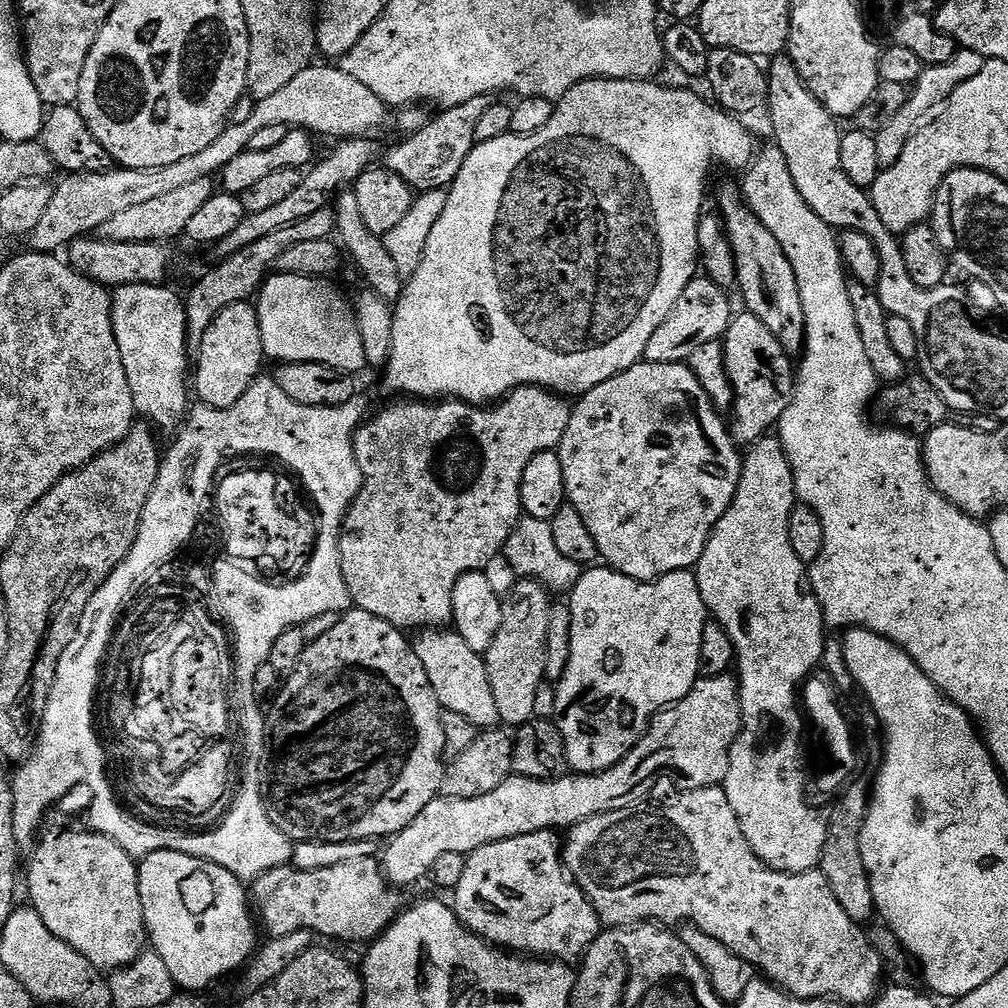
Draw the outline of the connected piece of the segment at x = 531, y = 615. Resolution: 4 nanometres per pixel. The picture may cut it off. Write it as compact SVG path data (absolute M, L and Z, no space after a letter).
M520 578L511 592L503 597L498 634L494 634L490 650L483 653L501 725L519 726L534 717L534 697L538 695L538 686L546 680L546 630L550 630L550 610L553 606L548 596L549 589L537 580Z

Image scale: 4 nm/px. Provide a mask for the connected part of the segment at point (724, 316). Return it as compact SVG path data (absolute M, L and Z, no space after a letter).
M696 275L690 286L682 290L682 298L678 298L674 310L670 310L666 322L662 322L662 326L654 330L650 342L646 342L644 360L650 364L682 364L688 361L694 350L698 350L698 346L723 338L734 315L728 295L707 276Z

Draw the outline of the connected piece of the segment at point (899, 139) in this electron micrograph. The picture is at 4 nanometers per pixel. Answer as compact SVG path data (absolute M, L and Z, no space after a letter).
M960 48L954 54L954 58L950 58L950 62L942 62L942 66L925 67L916 83L911 85L906 106L902 106L902 110L898 110L894 119L886 122L886 126L882 126L882 130L875 133L881 169L894 166L894 162L902 158L902 150L906 150L906 142L916 133L916 129L921 127L937 109L947 104L950 94L954 94L954 90L958 90L962 82L970 82L970 78L976 77L981 72L984 61L982 54L969 48Z

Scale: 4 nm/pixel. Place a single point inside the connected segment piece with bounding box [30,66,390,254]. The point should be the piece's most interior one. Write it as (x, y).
(325, 100)

